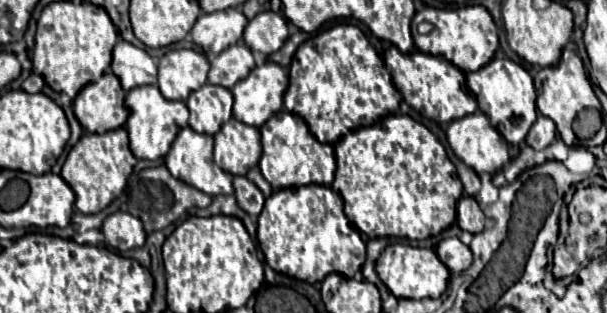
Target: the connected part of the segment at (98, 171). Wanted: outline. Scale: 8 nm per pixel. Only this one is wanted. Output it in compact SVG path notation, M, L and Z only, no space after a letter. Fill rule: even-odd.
M123 128L111 130L105 134L83 134L81 140L71 148L61 176L75 192L75 206L83 214L95 214L107 208L125 188L133 166L137 164L135 156L129 150L129 138Z

